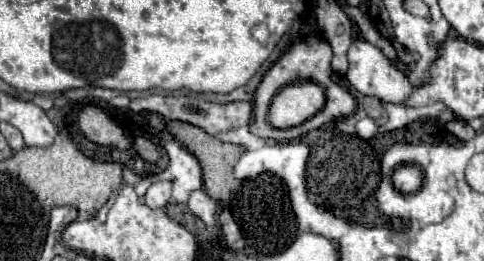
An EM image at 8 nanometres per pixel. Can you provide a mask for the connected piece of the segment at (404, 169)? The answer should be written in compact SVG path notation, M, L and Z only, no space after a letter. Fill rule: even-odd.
M407 163L407 165L399 165L393 171L393 185L401 193L415 193L421 187L421 181L423 181L423 173L417 165Z

